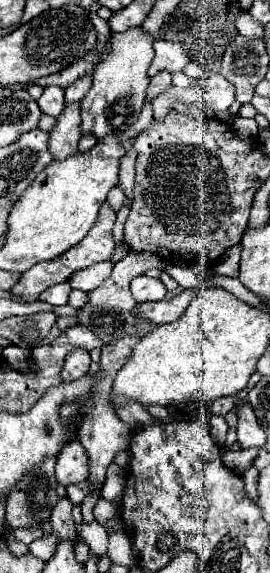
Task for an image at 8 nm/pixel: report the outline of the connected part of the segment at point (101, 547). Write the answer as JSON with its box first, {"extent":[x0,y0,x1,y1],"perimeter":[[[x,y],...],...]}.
{"extent":[79,521,107,555],"perimeter":[[[91,521],[91,523],[81,523],[79,525],[79,535],[83,541],[89,545],[89,549],[97,555],[107,555],[107,531],[101,523]]]}

